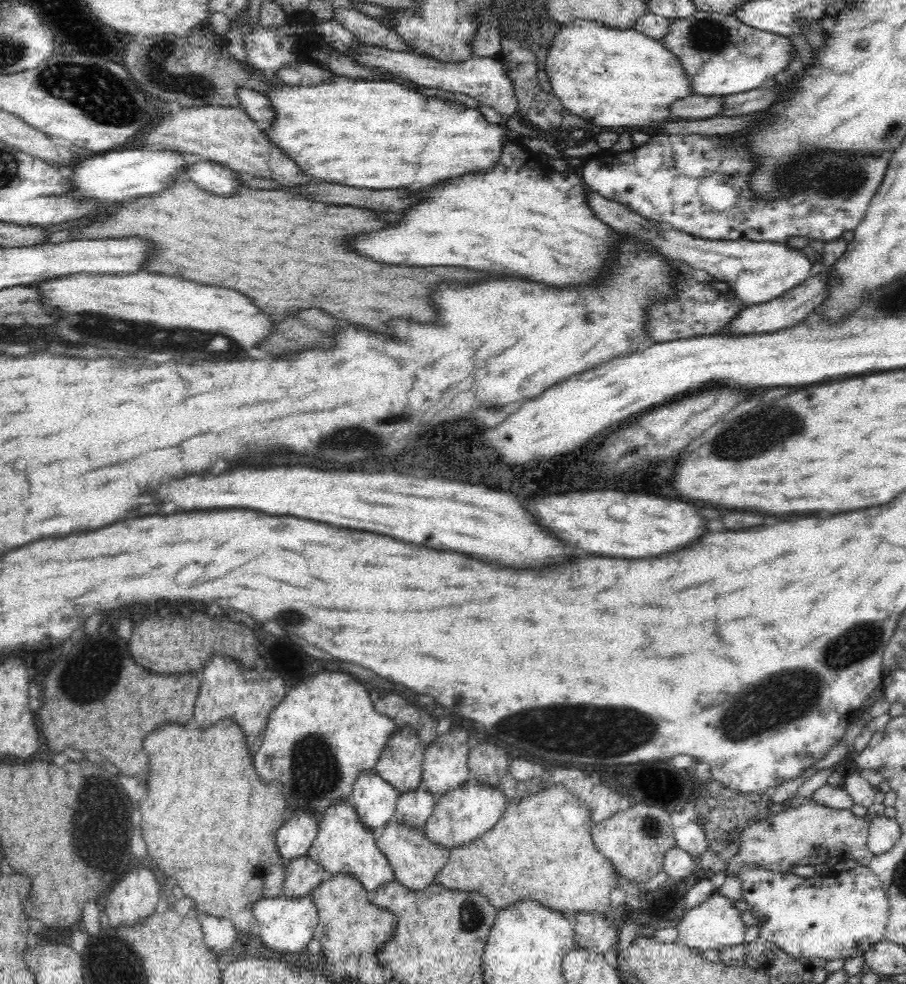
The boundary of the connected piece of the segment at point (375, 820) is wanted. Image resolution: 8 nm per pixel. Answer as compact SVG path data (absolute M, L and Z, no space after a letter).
M366 770L355 780L352 795L352 805L361 824L378 836L395 816L399 797L397 789L374 770Z

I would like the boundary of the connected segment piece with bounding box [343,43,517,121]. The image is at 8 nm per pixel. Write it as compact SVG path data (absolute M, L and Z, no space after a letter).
M363 43L352 46L346 54L358 65L390 74L394 80L406 82L412 85L426 86L426 88L439 88L449 92L462 92L472 98L476 98L481 104L493 108L501 117L508 120L516 117L516 95L514 95L513 84L506 70L506 64L498 57L472 57L461 63L442 63L432 59L424 59L420 55L398 50L386 50Z

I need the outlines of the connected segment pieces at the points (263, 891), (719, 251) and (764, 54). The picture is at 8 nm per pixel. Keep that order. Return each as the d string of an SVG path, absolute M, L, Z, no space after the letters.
M223 717L208 730L188 730L188 728L182 728L182 725L175 724L162 726L156 732L152 732L150 736L146 736L144 750L146 750L148 760L150 760L150 774L148 774L148 794L146 794L146 798L140 800L140 812L142 812L142 838L148 846L148 856L158 864L158 868L162 868L162 872L166 876L170 876L170 878L174 876L174 880L182 888L184 896L194 900L196 910L200 910L208 916L216 916L216 918L224 918L230 921L236 932L242 936L256 933L257 922L253 915L254 903L263 897L284 895L283 883L285 882L286 864L278 854L276 838L278 829L287 822L290 815L287 811L282 785L278 782L263 782L256 774L256 769L252 766L253 757L250 756L244 733L230 717Z
M586 187L585 196L588 196L588 205L594 216L602 223L610 225L616 232L627 232L638 236L638 240L652 244L668 256L670 260L682 260L690 264L690 268L702 268L720 282L728 282L734 296L742 300L747 307L759 305L766 301L782 296L782 293L802 284L810 276L812 256L808 251L798 250L787 244L772 242L750 242L747 240L704 240L688 235L687 232L676 230L674 227L654 223L650 219L632 212L628 207L608 200L597 192Z
M696 11L686 18L668 19L670 28L658 42L680 61L692 81L690 95L722 97L762 87L774 80L792 58L792 44L782 35L750 28L734 15Z

